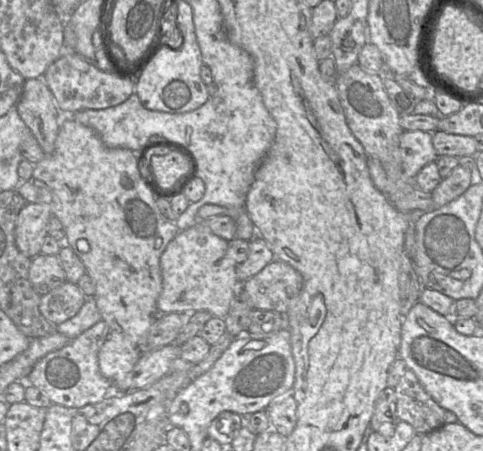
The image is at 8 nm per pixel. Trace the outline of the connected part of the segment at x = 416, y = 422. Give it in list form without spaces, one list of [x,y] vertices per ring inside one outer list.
[[[407,369],[395,395],[398,421],[409,423],[416,434],[427,434],[444,425],[446,410],[424,390],[413,371]]]

